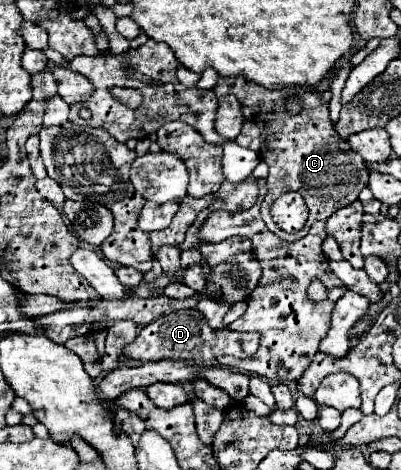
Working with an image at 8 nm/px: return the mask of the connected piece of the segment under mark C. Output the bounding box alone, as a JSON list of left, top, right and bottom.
[213,78,369,226]

